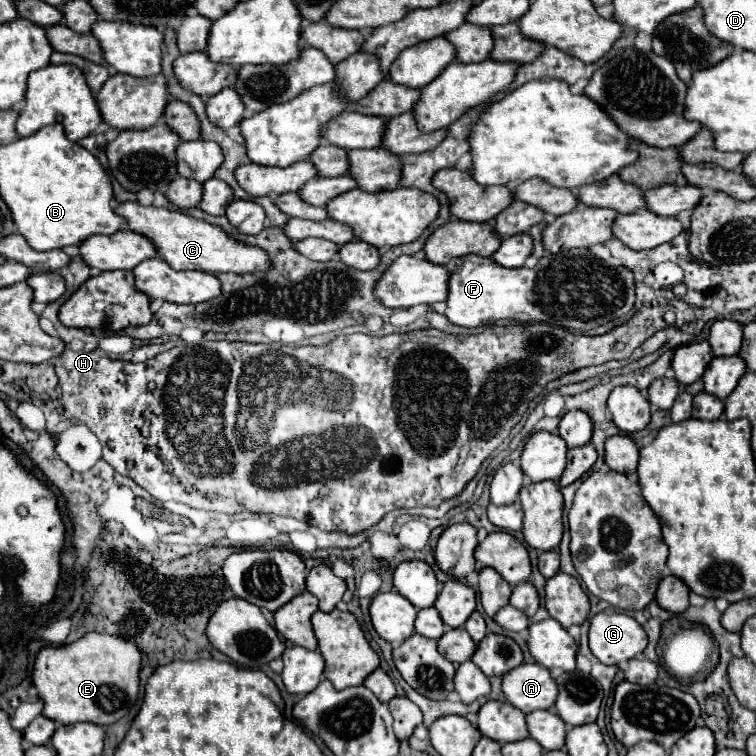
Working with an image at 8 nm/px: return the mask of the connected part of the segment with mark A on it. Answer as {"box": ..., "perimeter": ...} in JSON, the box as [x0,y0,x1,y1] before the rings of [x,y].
{"box":[502,663,558,713],"perimeter":[[[522,663],[508,671],[502,679],[502,691],[506,701],[522,713],[550,709],[558,695],[558,687],[550,677],[550,671],[538,663]]]}

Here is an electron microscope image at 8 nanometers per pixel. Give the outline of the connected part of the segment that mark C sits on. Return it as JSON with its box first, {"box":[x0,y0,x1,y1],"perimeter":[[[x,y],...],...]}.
{"box":[116,201,272,273],"perimeter":[[[126,201],[116,207],[116,213],[122,215],[128,223],[128,227],[136,233],[146,235],[154,241],[158,247],[162,259],[176,271],[206,271],[206,273],[256,273],[256,271],[268,271],[272,267],[270,255],[254,247],[250,243],[242,243],[234,237],[230,237],[222,227],[210,225],[202,219],[190,217],[180,211],[170,211],[162,207],[144,207],[140,203]]]}

